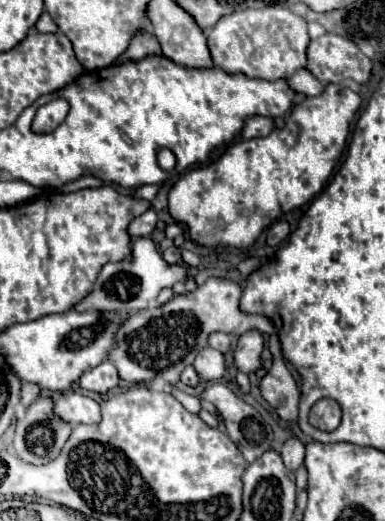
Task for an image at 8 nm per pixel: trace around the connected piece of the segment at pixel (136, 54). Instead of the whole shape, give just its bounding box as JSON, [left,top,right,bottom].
[117,31,161,63]

